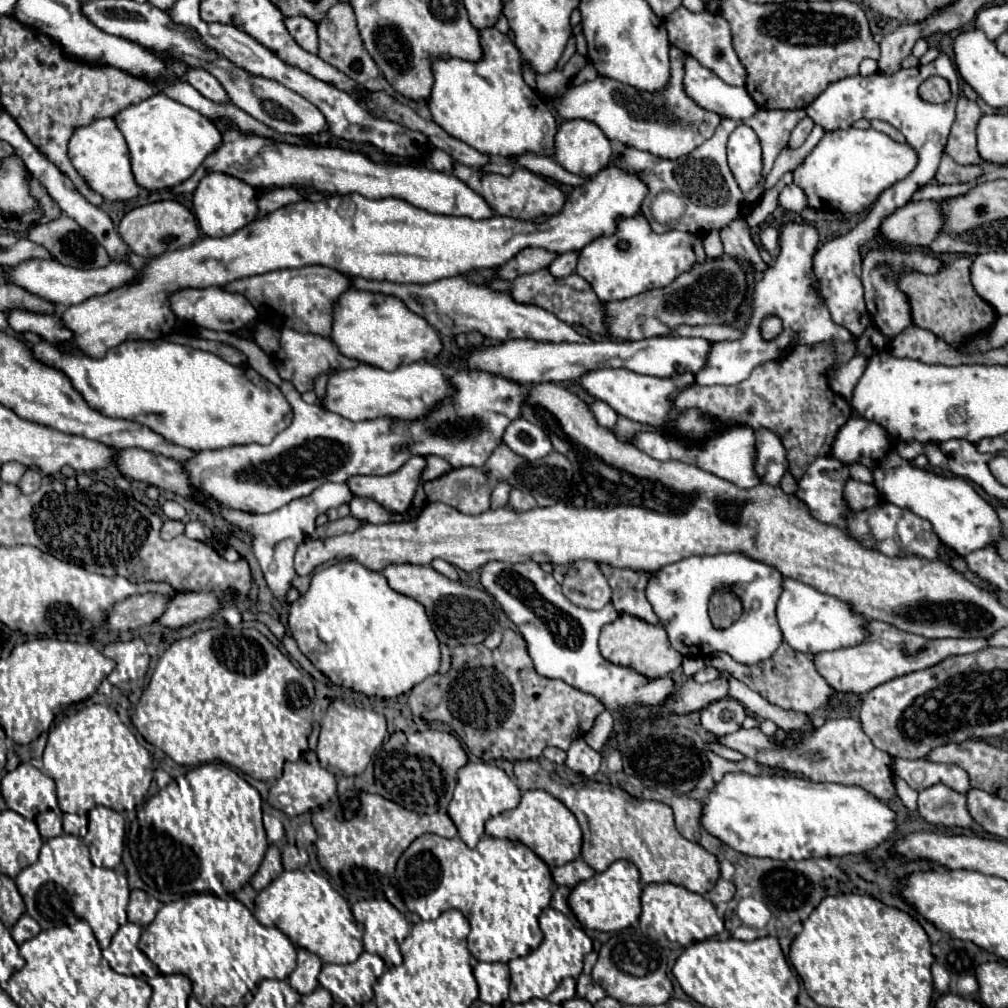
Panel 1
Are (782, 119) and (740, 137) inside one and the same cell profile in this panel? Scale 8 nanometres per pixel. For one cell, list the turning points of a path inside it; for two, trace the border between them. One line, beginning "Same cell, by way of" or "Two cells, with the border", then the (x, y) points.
Two cells, with the border (740, 123), (750, 126), (754, 130), (754, 132), (758, 134), (758, 139), (761, 143), (762, 148), (762, 177)

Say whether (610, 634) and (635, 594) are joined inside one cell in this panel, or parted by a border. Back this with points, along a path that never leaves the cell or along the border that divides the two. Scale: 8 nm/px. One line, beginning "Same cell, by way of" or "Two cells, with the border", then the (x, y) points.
Two cells, with the border (619, 614), (631, 614), (631, 616), (636, 616), (641, 620), (645, 620), (645, 622), (648, 622), (649, 624), (661, 625)

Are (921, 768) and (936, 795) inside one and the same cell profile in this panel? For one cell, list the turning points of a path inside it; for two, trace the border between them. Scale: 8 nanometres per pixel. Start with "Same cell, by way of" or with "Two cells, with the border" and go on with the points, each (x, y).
Two cells, with the border (918, 792), (920, 792), (921, 790), (925, 790), (925, 788), (935, 786), (935, 784), (944, 784), (945, 786), (952, 788), (955, 792), (966, 795)

